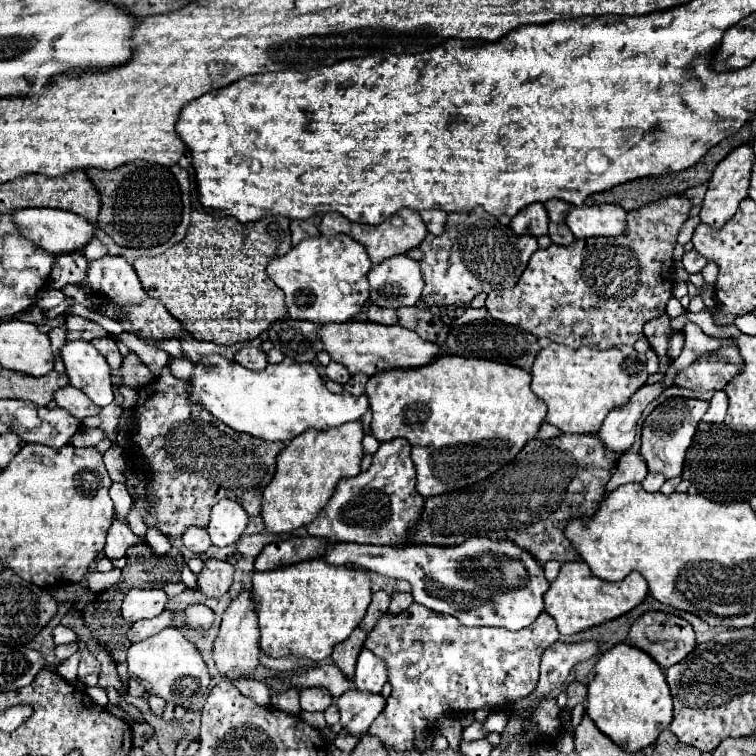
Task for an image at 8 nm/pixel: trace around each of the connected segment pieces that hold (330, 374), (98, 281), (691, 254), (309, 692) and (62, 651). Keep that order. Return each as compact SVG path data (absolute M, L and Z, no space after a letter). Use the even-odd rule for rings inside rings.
M331 361L327 367L325 367L325 373L327 373L327 379L331 379L331 381L337 381L337 383L345 383L345 381L349 381L349 371L343 367L343 365L339 365L339 363L335 363L335 361Z
M105 255L89 263L85 285L117 303L139 303L147 299L147 293L129 261L113 255Z
M695 249L693 251L687 251L683 255L683 267L685 267L687 273L699 273L705 267L705 263L707 263L705 257L699 255Z
M321 687L305 689L305 693L301 693L299 697L303 711L325 711L333 703L333 697L327 693L327 689Z
M69 643L69 645L59 645L59 647L55 647L53 653L55 653L55 659L57 659L59 663L63 663L63 661L67 661L77 649L79 649L77 643Z

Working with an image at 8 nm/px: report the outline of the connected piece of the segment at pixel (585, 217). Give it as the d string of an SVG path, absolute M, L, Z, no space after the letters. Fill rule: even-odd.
M619 205L573 207L567 215L569 229L577 239L587 237L619 237L627 229L627 211Z

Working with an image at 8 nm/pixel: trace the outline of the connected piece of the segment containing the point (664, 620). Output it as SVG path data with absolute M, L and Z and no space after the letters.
M647 611L645 615L641 615L631 625L627 641L633 647L639 647L645 653L649 653L663 669L669 669L671 665L683 661L693 651L693 647L695 647L695 631L685 619L681 619L677 615L663 613L663 611Z

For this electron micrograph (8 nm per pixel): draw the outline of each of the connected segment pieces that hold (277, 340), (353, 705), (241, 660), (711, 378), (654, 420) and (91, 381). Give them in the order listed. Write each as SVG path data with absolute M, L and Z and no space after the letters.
M279 319L271 325L267 335L275 349L295 361L315 361L315 355L323 349L317 325L311 321Z
M359 689L345 691L341 697L335 699L335 705L341 713L341 725L347 735L361 737L367 733L375 717L383 711L385 699L377 693L367 693Z
M241 591L241 595L225 609L219 635L213 643L213 661L215 661L217 669L223 675L231 675L231 673L249 675L249 673L253 673L255 667L259 665L259 653L261 653L259 645L257 645L257 637L259 637L259 627L255 621L255 609L251 609L249 591Z
M701 357L675 377L675 385L697 389L697 391L725 389L725 385L739 371L741 367L735 369L735 365L731 365L729 361L719 361L719 357Z
M669 397L661 405L657 405L645 419L641 431L641 451L639 455L645 459L647 469L651 473L661 473L667 479L679 477L683 471L685 451L691 445L691 439L697 431L697 425L707 411L707 401L703 399L685 399L685 397Z
M65 343L61 347L61 357L73 387L81 389L97 407L105 407L113 401L111 369L91 343Z

